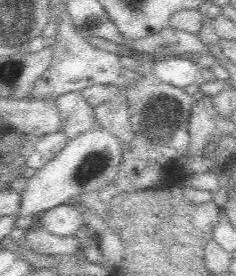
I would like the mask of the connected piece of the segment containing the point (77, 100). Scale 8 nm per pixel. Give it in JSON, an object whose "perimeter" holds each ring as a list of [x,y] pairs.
{"perimeter":[[[74,91],[70,94],[61,95],[55,99],[55,102],[63,117],[61,132],[69,140],[82,131],[98,127],[95,108],[84,99],[80,92]]]}

